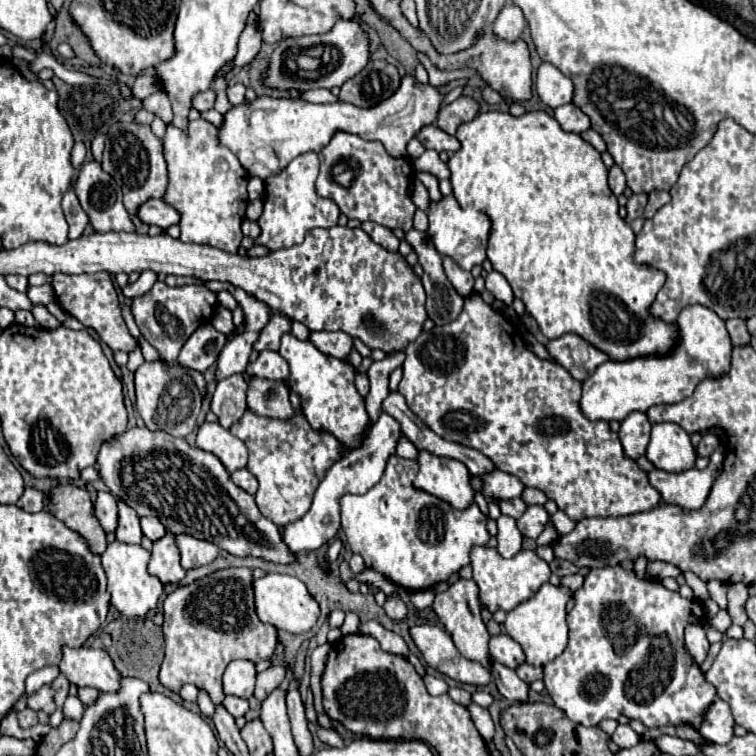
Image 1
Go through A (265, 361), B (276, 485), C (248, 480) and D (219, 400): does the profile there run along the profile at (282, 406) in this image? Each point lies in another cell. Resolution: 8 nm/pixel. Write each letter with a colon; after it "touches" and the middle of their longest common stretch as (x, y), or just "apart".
A: touches (267, 378)
B: touches (255, 412)
C: apart
D: touches (246, 392)

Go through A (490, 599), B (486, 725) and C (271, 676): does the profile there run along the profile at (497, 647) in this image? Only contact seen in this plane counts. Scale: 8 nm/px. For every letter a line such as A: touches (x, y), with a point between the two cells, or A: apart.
A: apart
B: apart
C: apart

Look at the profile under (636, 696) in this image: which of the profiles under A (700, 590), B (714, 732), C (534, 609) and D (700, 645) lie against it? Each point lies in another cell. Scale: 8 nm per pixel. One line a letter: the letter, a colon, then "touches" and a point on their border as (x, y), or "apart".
A: touches (699, 600)
B: touches (704, 712)
C: touches (565, 645)
D: touches (686, 646)

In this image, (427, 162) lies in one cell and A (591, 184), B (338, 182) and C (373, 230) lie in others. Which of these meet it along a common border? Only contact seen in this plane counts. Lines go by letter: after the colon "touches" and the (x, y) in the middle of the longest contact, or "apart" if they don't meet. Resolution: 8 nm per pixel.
A: touches (449, 169)
B: touches (412, 165)
C: apart

